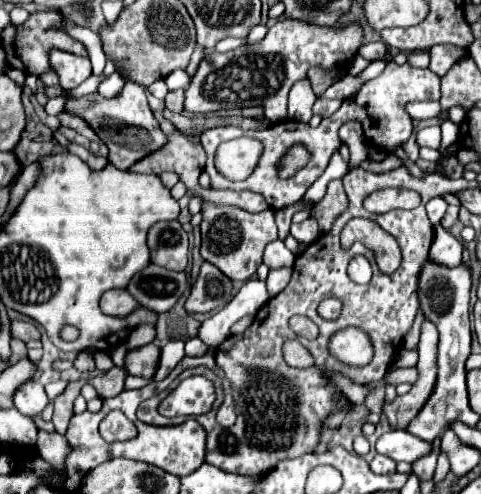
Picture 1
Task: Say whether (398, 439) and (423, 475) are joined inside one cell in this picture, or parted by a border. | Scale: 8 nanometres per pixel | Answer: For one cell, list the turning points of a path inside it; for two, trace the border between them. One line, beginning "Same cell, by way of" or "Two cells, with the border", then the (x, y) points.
Two cells, with the border (412, 465), (416, 463), (417, 460), (424, 459), (425, 456), (428, 456), (432, 453), (433, 443)

